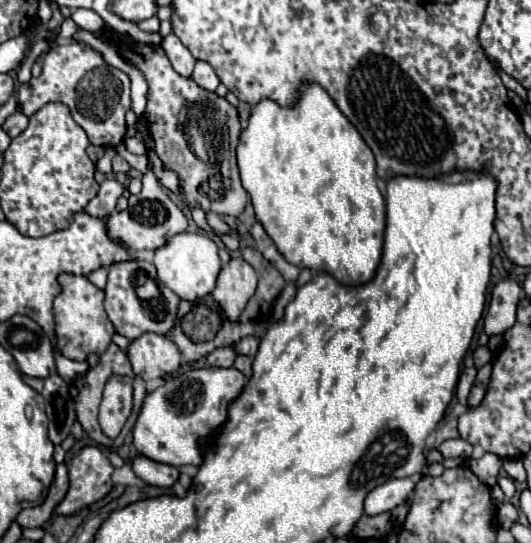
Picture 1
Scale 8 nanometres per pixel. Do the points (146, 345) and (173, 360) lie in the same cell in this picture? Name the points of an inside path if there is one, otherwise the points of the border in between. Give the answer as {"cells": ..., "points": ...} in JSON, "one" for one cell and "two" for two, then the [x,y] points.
{"cells":"one","points":[[153,362]]}

